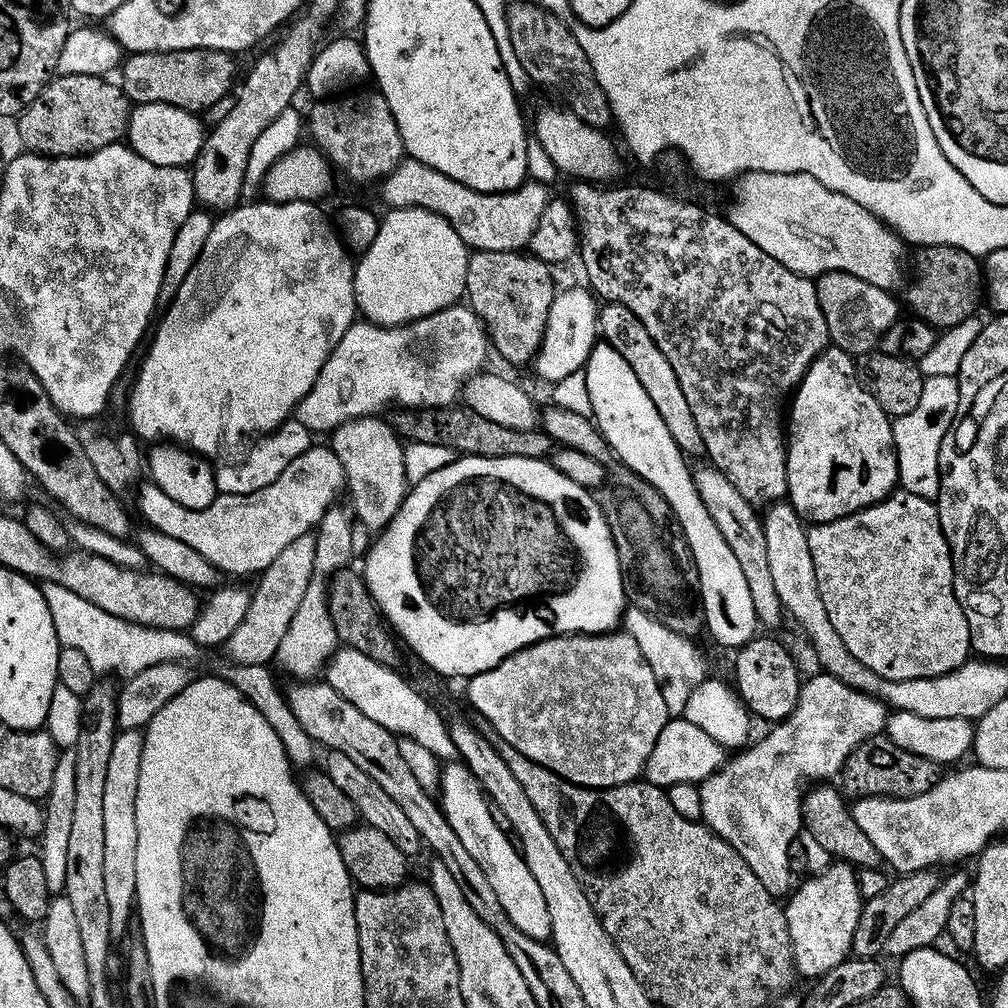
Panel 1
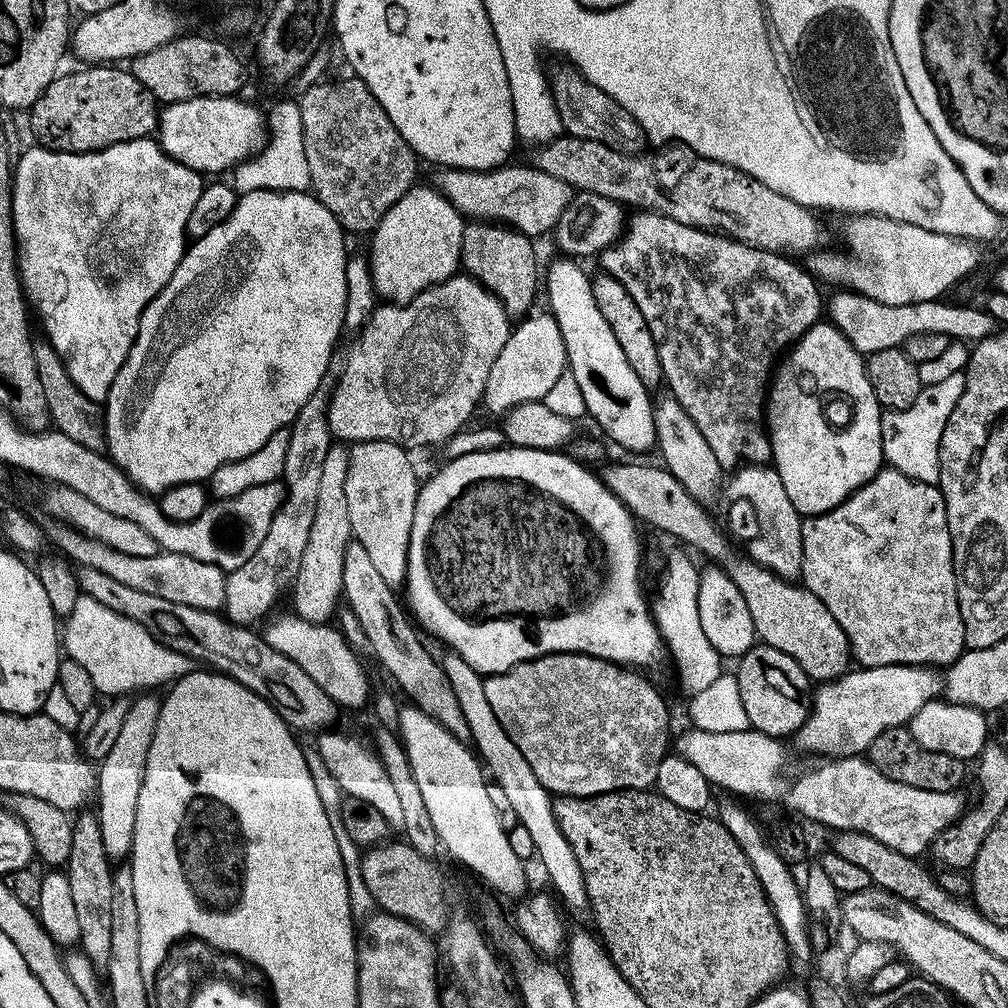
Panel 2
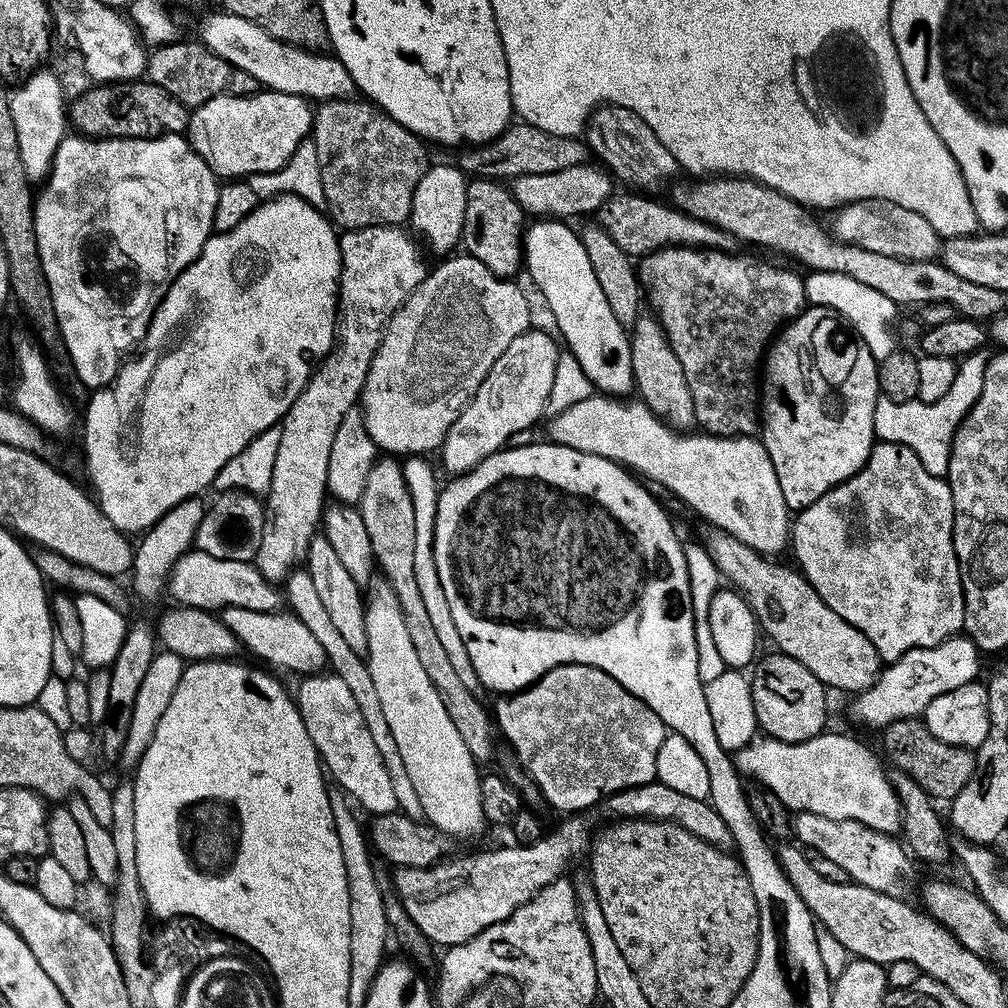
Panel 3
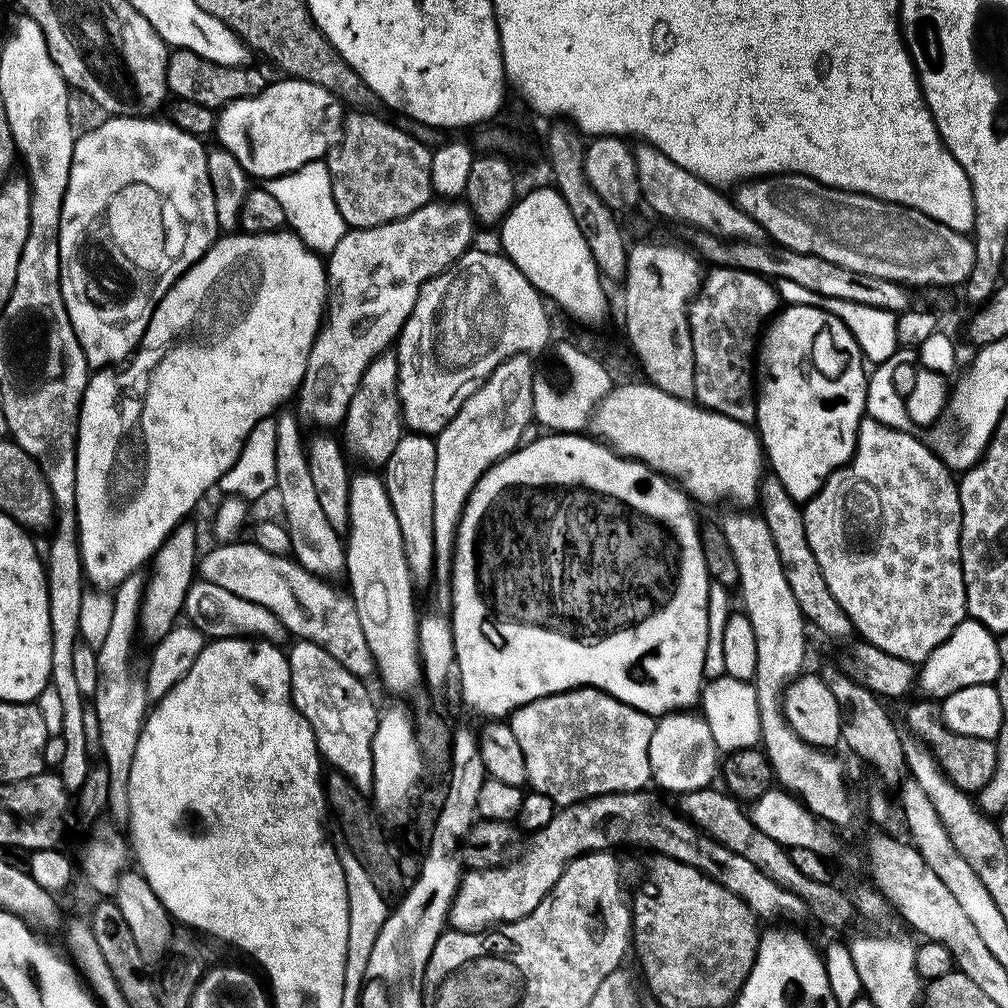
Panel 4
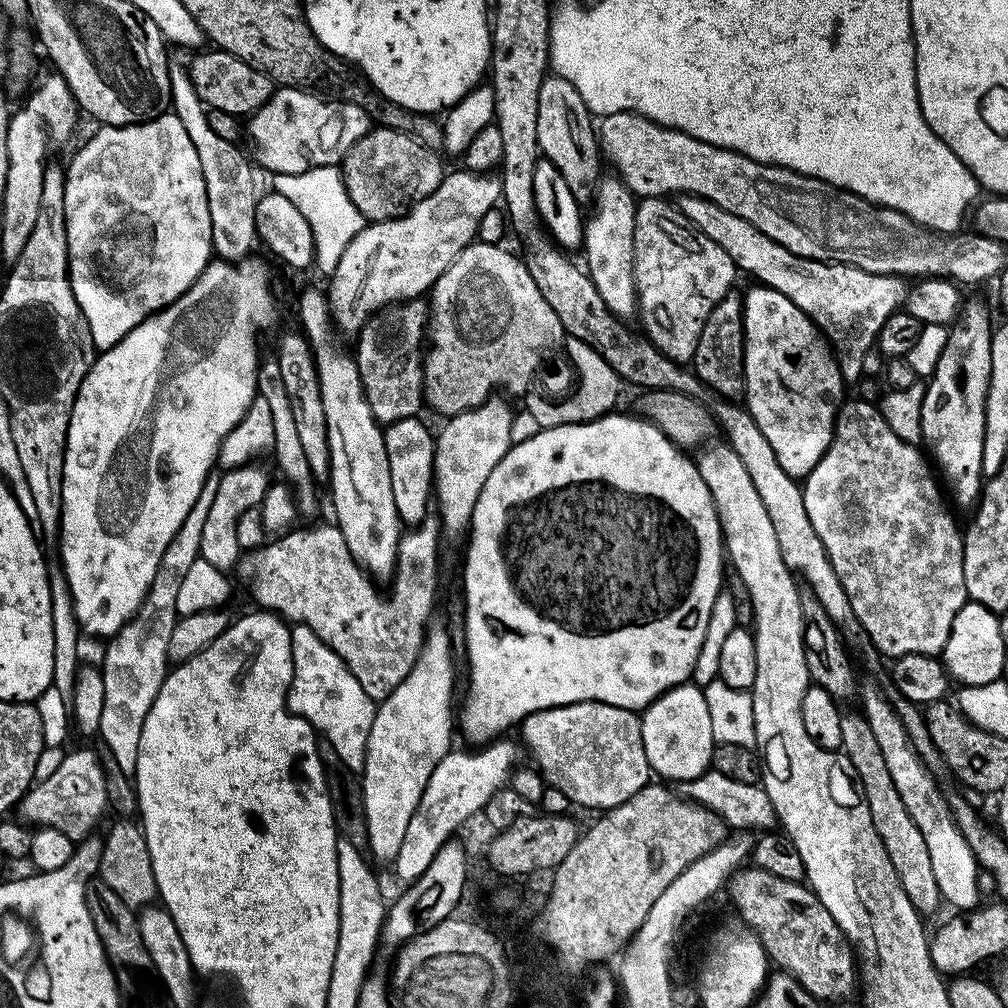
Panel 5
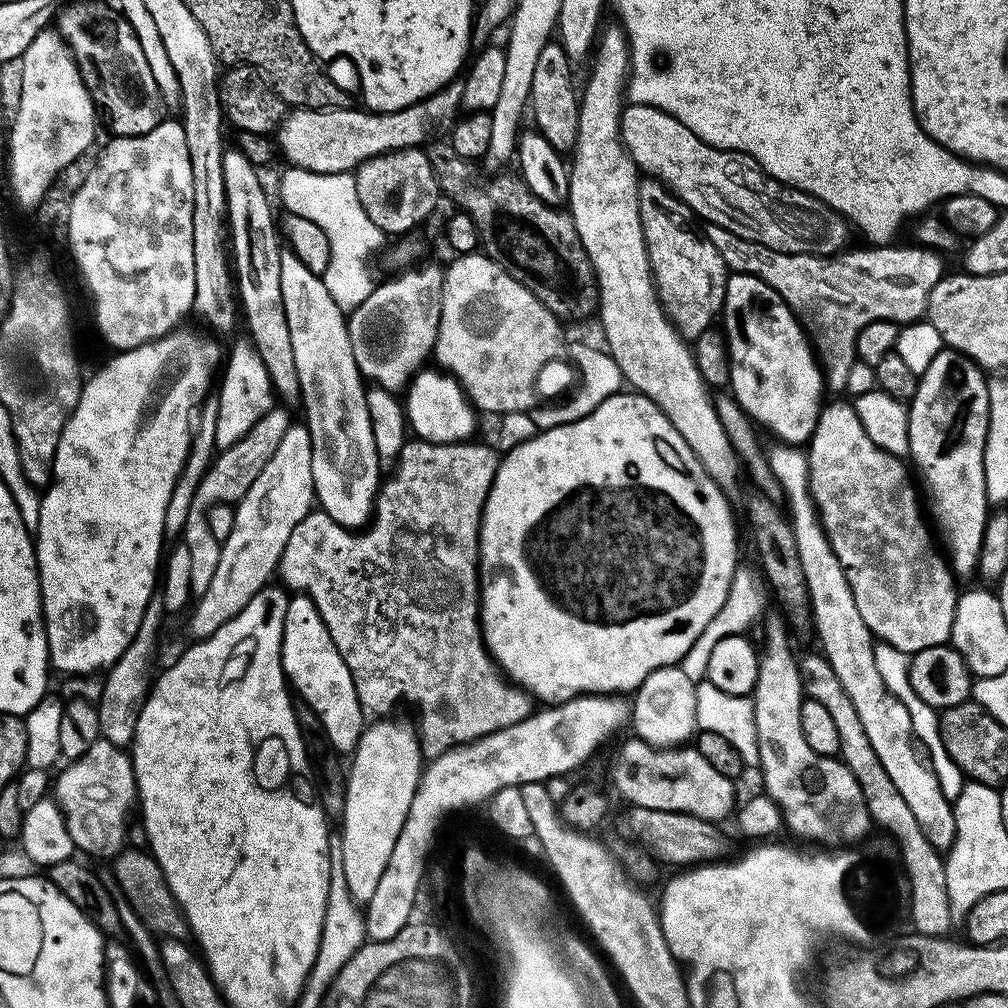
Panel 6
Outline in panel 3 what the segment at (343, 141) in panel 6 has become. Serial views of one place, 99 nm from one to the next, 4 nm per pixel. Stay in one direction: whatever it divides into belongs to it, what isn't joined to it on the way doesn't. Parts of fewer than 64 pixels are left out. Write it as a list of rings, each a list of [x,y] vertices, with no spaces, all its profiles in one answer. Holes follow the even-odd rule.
[[[260,90],[257,96],[252,96],[253,94],[225,94],[222,96],[215,96],[210,98],[210,102],[206,102],[202,106],[191,109],[188,118],[188,130],[186,133],[186,139],[189,144],[191,144],[194,151],[197,152],[202,159],[207,162],[209,169],[213,173],[216,172],[220,178],[247,178],[250,176],[255,176],[258,172],[276,172],[279,168],[283,168],[292,156],[299,148],[309,139],[310,133],[312,131],[312,114],[314,111],[313,105],[309,103],[307,99],[303,96],[291,96],[285,92],[273,92],[271,90]]]

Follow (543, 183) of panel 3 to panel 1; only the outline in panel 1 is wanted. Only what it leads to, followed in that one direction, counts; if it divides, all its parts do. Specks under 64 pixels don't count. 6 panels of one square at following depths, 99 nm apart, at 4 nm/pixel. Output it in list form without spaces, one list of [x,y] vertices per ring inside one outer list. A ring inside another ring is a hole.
[[[411,158],[401,160],[400,165],[384,177],[379,188],[389,209],[430,210],[454,226],[454,230],[458,230],[458,238],[462,238],[469,249],[478,252],[518,252],[527,249],[542,218],[542,210],[546,210],[550,199],[549,185],[539,184],[533,179],[509,192],[479,192]]]

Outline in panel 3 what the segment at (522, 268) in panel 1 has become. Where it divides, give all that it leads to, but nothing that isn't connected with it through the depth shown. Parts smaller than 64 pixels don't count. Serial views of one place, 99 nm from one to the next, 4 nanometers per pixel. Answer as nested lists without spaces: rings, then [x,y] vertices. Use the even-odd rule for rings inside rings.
[[[487,178],[468,180],[468,197],[466,198],[466,214],[462,233],[462,248],[467,255],[478,258],[482,266],[490,269],[495,276],[515,277],[515,272],[522,268],[524,258],[524,233],[526,231],[526,213],[520,209],[512,196],[512,189],[507,183]]]

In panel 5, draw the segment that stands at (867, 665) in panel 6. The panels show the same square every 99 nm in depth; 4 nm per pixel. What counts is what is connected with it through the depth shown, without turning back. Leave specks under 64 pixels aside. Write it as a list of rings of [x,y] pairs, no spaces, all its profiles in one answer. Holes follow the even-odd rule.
[[[879,687],[863,689],[864,708],[862,714],[868,720],[870,730],[874,730],[874,739],[882,749],[882,758],[886,758],[886,767],[890,770],[890,779],[898,789],[903,804],[914,818],[922,839],[926,842],[926,850],[930,850],[930,866],[934,870],[934,878],[938,881],[940,895],[956,907],[956,910],[971,910],[981,903],[980,900],[980,876],[974,854],[962,834],[958,830],[956,819],[952,817],[952,806],[949,797],[940,793],[936,780],[931,776],[929,765],[921,760],[918,753],[912,749],[912,739],[906,734],[898,714],[890,706],[890,702],[884,697]]]

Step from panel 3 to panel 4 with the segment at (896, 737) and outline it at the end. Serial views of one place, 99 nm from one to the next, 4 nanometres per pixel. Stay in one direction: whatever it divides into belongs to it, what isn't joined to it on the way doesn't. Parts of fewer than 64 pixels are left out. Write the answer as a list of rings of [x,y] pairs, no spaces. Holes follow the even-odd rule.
[[[920,698],[917,704],[912,704],[904,712],[904,720],[908,723],[907,731],[920,740],[940,763],[941,770],[962,791],[969,794],[978,794],[986,782],[994,774],[996,765],[995,743],[986,738],[970,738],[966,734],[954,734],[944,721],[940,719],[940,704],[931,698]]]

